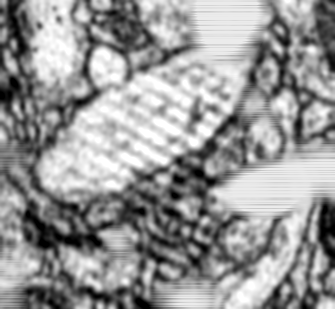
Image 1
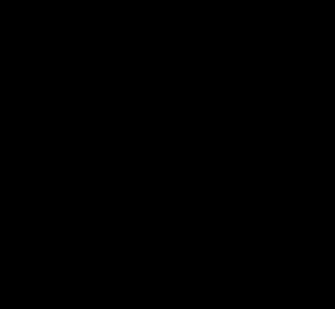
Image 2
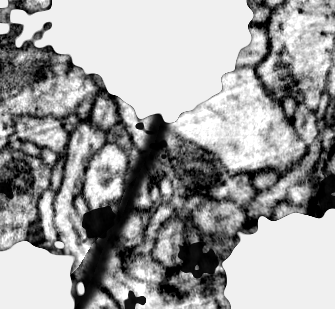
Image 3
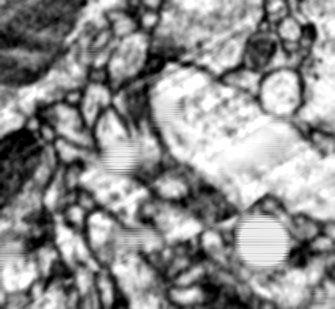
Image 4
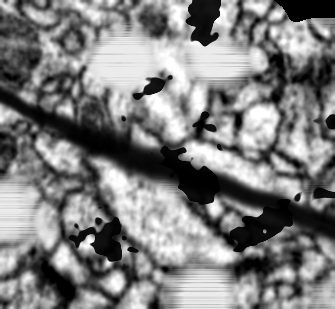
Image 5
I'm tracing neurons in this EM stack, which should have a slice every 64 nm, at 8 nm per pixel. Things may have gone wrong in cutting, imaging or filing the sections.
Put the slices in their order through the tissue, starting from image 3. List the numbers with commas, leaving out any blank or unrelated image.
3, 1, 4, 5

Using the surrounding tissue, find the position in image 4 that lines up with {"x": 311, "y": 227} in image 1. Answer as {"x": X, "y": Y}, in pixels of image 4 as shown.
{"x": 52, "y": 225}

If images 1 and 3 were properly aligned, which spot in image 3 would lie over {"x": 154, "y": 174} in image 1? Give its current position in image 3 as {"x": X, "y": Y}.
{"x": 194, "y": 148}

